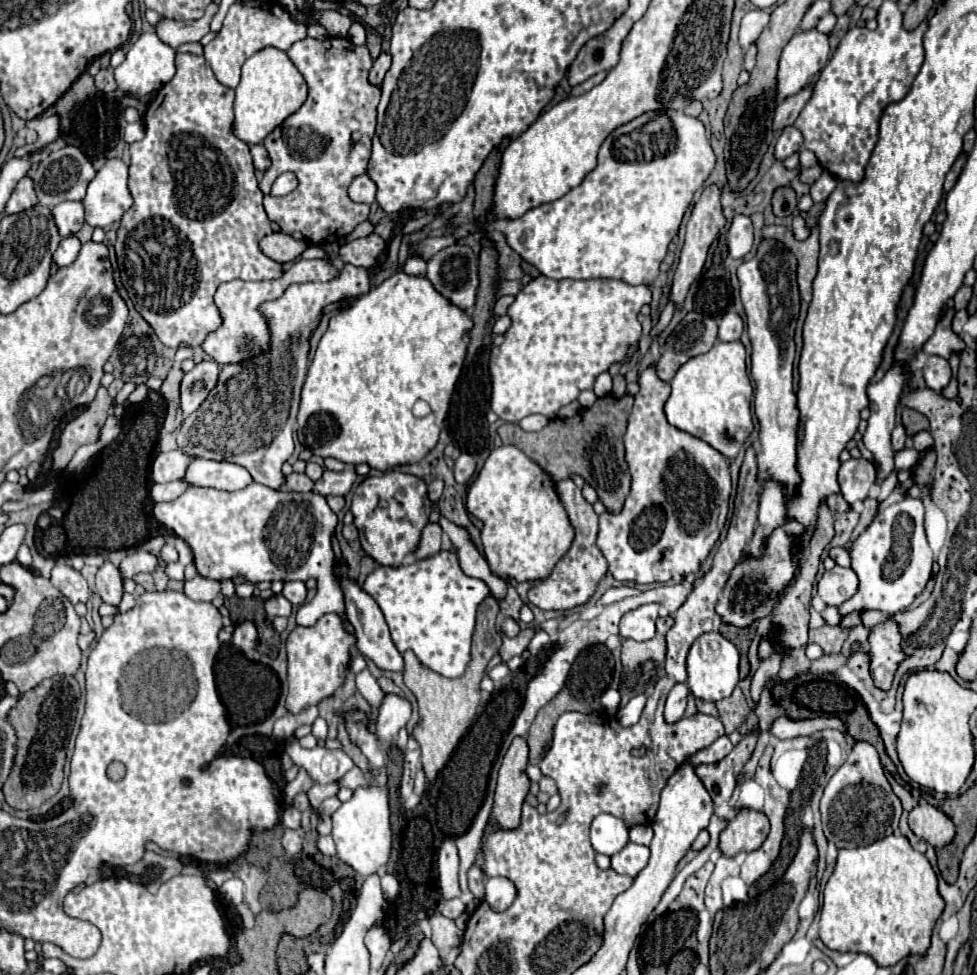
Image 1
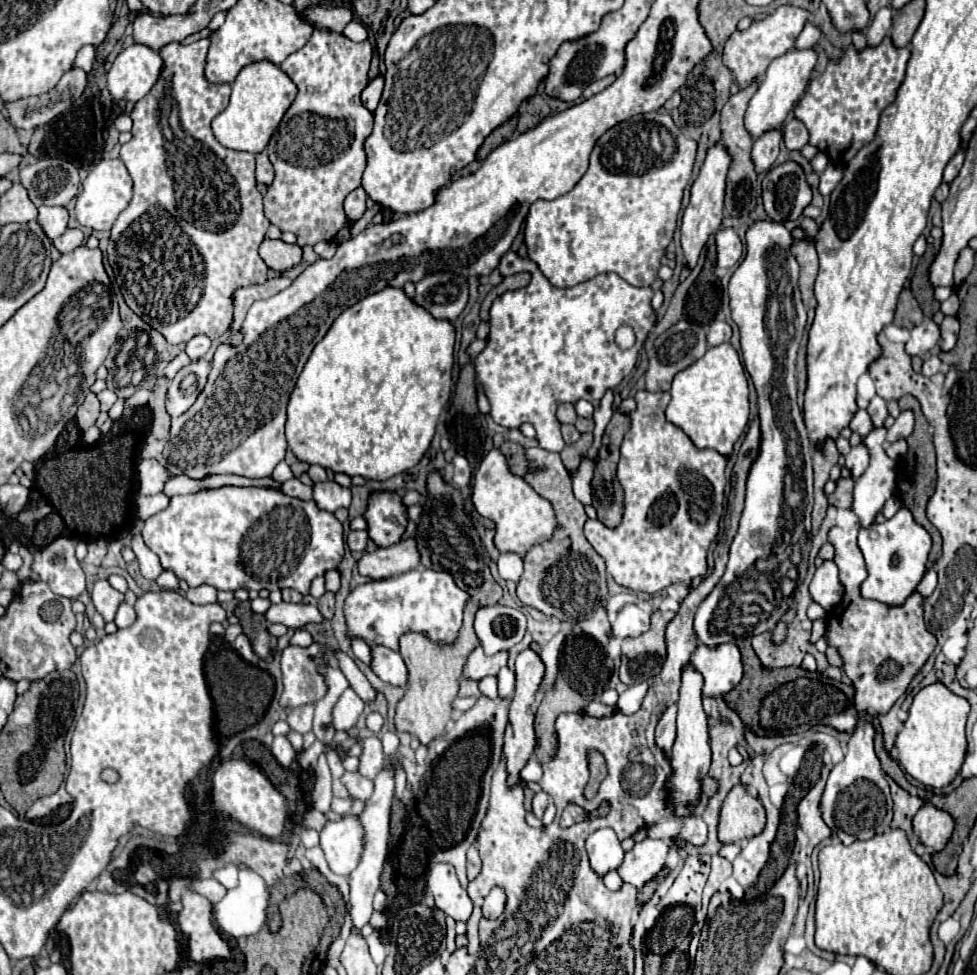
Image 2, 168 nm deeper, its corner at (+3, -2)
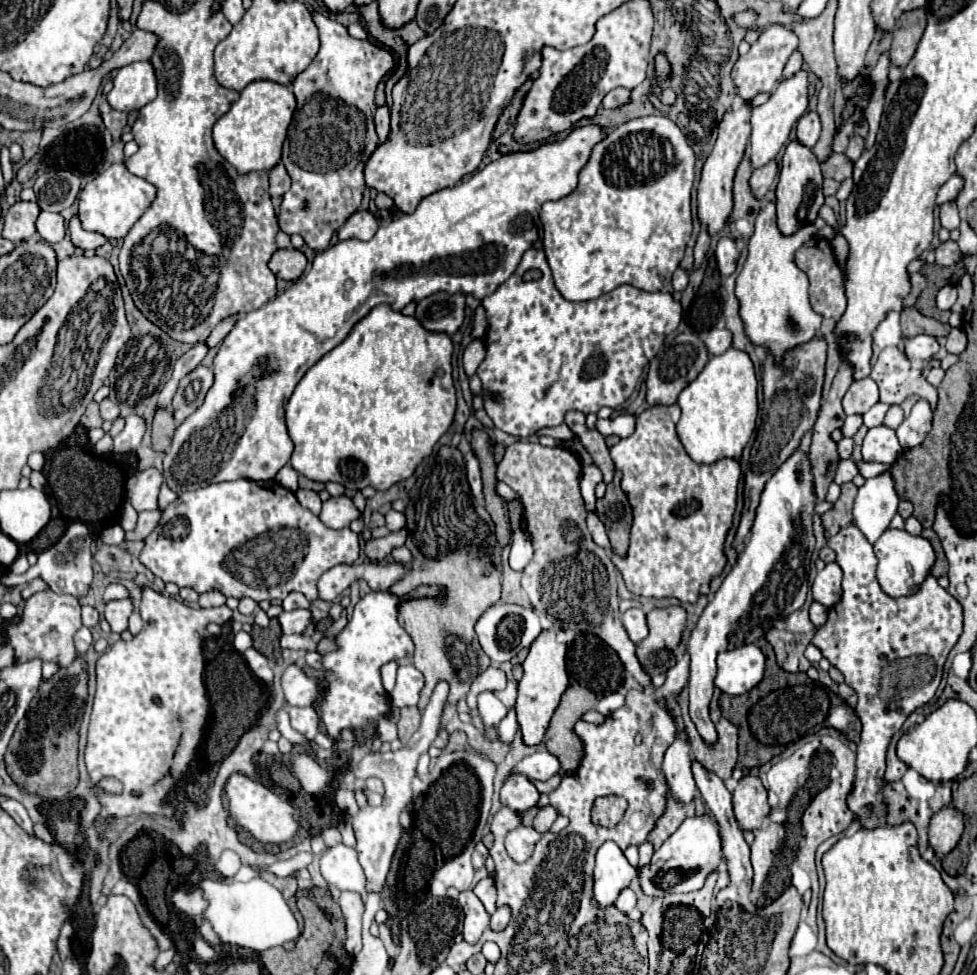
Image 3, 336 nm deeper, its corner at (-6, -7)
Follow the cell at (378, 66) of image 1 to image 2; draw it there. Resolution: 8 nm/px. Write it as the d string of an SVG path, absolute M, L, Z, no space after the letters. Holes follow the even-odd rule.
M380 75L368 83L368 87L362 91L362 103L366 105L366 109L376 111L376 105L380 101L382 89L384 89L384 79Z

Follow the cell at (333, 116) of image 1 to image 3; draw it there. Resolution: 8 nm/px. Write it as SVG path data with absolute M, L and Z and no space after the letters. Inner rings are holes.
M313 12L313 20L319 28L321 48L313 58L313 62L303 72L299 72L297 78L291 82L291 90L297 98L297 110L289 126L281 156L281 162L285 164L291 176L291 190L283 196L277 220L283 232L287 232L289 236L291 234L303 236L309 248L321 252L329 248L333 234L361 206L363 192L367 188L363 180L363 166L367 164L367 158L375 152L379 142L373 122L373 114L377 108L375 88L379 80L387 74L387 70L393 68L393 56L389 50L379 48L369 40L357 40L349 36L345 26L319 12Z

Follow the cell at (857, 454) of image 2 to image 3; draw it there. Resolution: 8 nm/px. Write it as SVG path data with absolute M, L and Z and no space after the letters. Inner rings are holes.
M877 426L871 428L863 440L863 460L879 464L895 464L903 454L903 448L895 436L895 430Z

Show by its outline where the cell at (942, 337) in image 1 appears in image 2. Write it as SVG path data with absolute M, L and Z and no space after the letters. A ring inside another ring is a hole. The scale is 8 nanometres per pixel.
M924 321L910 331L910 339L906 343L908 355L924 355L940 341L940 329L934 321Z

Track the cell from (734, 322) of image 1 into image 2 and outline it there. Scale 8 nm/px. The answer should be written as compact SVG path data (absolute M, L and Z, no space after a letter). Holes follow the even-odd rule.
M714 321L710 327L708 327L708 345L710 347L716 347L724 341L730 341L732 337L732 329L726 321Z

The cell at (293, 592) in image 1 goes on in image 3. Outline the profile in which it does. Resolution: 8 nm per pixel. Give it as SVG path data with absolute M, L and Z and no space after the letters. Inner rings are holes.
M291 592L285 600L283 600L283 608L285 610L295 610L295 608L309 608L309 600L301 594L301 592Z

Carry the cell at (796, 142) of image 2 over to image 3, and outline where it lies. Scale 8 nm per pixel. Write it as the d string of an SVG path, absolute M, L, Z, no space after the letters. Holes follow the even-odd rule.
M807 112L801 116L801 120L797 122L797 140L803 142L803 146L813 148L821 136L821 122L817 112Z

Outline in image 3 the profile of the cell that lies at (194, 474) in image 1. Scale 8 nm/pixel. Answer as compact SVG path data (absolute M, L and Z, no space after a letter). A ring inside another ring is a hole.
M163 484L161 494L159 494L159 508L167 508L171 502L175 502L175 498L179 498L179 494L173 492L167 484Z

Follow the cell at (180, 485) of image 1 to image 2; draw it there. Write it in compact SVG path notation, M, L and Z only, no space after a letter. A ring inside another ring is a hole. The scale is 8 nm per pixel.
M158 493L154 497L136 497L134 499L134 513L138 521L146 521L148 517L152 517L154 513L166 509L166 505L170 503L170 499L164 493Z

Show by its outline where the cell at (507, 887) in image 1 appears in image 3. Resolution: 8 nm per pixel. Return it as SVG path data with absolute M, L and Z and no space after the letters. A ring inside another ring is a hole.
M499 906L493 916L491 916L491 928L493 930L503 930L511 920L511 908L509 906Z

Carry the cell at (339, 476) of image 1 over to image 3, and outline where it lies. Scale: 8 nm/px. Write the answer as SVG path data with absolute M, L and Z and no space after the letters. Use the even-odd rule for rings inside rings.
M331 496L327 502L323 502L323 510L319 514L321 522L335 530L349 526L359 516L361 512L355 508L353 500L347 496Z

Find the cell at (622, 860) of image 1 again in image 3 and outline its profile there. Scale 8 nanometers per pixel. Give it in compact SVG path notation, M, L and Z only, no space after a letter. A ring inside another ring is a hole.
M711 814L687 818L675 834L671 834L661 848L655 850L649 866L637 870L639 886L647 896L665 896L671 892L691 892L699 890L705 884L709 872L717 870L721 864L721 838L717 832L717 824Z

